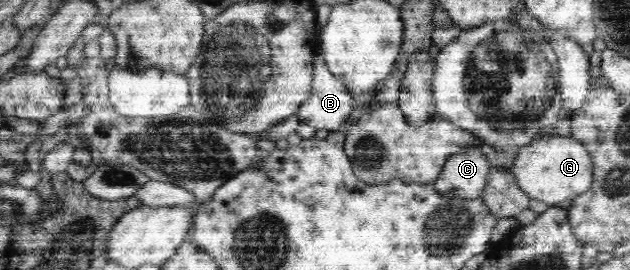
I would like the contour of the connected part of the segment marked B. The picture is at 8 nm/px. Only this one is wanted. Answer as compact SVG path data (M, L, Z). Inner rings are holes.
M315 54L312 59L313 74L311 74L311 88L305 102L300 104L298 118L311 123L316 129L325 129L329 132L334 131L343 122L346 122L347 118L351 116L351 112L355 110L354 94L345 86L345 82L341 78L332 73L323 54Z

